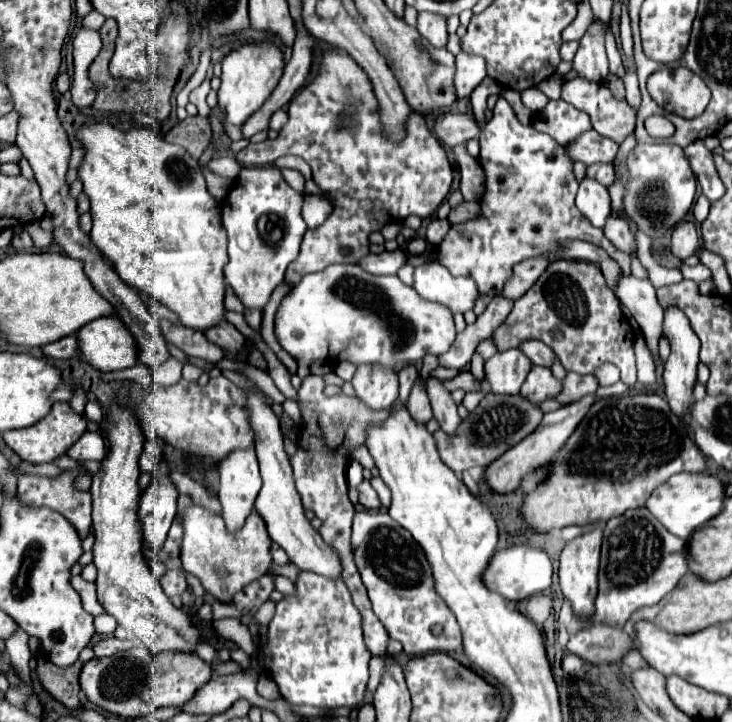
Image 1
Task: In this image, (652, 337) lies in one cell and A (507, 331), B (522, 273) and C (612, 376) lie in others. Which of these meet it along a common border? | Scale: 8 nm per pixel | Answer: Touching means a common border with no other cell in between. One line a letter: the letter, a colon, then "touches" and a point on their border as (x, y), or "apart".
A: touches (615, 295)
B: apart
C: apart

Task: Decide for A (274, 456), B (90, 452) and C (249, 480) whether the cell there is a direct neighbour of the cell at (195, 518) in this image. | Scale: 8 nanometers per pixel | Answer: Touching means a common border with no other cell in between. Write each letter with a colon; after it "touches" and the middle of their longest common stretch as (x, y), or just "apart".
A: touches (264, 523)
B: apart
C: touches (239, 527)

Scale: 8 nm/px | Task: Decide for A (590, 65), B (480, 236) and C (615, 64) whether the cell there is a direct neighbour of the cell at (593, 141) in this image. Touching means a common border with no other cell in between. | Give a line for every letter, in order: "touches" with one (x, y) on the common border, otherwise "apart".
A: apart
B: touches (567, 156)
C: apart

